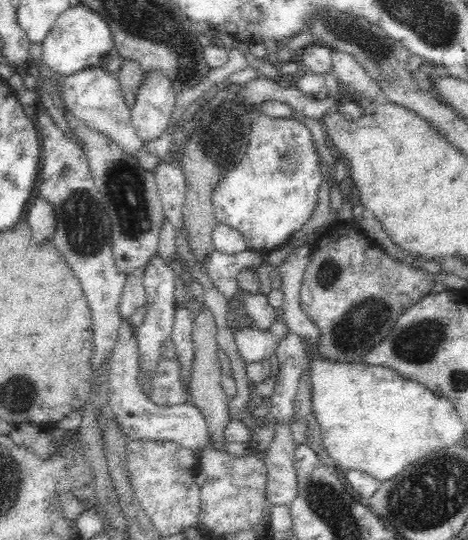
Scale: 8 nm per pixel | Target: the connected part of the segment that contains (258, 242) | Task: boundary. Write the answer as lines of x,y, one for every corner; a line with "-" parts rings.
252,112
253,126
243,160
227,170
213,192
213,207
218,222
235,228
247,242
248,249
270,253
301,231
317,206
322,176
313,149
311,133
298,116
271,118

